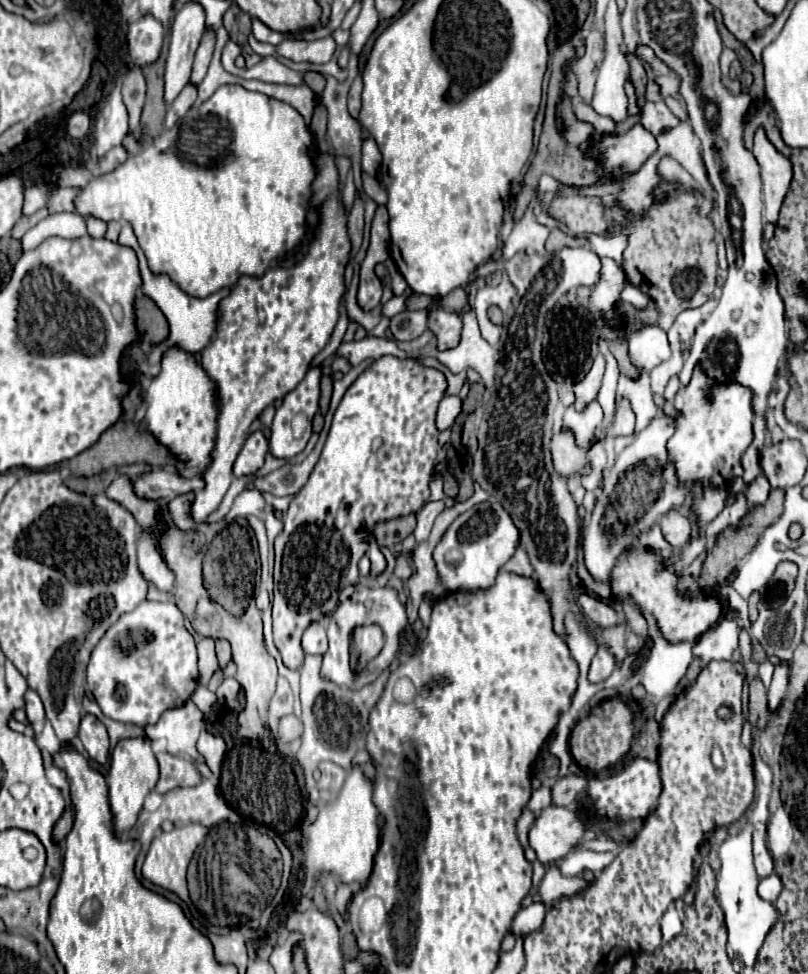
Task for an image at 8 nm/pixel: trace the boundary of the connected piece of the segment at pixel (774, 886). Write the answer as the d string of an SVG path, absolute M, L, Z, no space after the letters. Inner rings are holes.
M770 875L770 877L762 879L762 883L758 885L758 893L762 895L762 899L766 899L770 903L776 901L780 891L782 891L782 881L776 875Z

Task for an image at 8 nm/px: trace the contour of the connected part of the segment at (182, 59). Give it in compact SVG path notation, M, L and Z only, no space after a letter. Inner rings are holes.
M192 1L188 5L182 5L174 19L166 57L166 73L164 73L166 105L170 105L180 95L180 89L188 85L196 45L200 45L202 35L204 35L204 9L200 7L200 3Z

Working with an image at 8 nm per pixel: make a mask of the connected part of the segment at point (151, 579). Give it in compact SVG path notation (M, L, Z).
M142 533L138 539L138 569L144 579L160 591L174 589L174 573L166 567L162 553L156 547L156 533Z

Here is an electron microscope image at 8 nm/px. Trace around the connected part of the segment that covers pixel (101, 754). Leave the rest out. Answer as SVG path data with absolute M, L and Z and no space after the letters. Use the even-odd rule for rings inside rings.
M84 715L80 729L78 729L82 747L86 749L88 757L96 761L98 765L106 765L110 759L110 737L106 727L94 717L94 715Z

